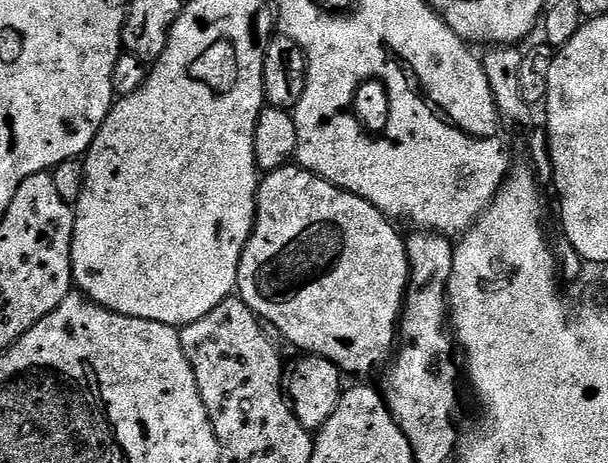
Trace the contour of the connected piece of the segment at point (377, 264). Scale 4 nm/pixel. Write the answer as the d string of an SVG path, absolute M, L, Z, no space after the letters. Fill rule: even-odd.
M299 165L279 167L277 171L267 172L256 190L256 220L248 240L244 243L244 252L238 265L236 291L239 298L243 299L257 317L265 318L276 325L300 353L326 357L326 361L339 367L345 376L368 375L375 367L382 366L384 362L387 364L393 354L394 344L398 339L398 324L402 319L404 292L408 290L408 249L402 235L400 239L399 233L392 227L395 227L393 220L383 215L374 205L370 205L370 201L366 201L361 195L335 187L322 176L305 171Z

